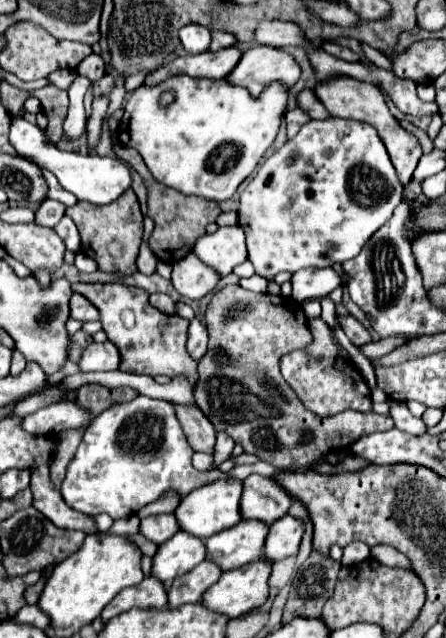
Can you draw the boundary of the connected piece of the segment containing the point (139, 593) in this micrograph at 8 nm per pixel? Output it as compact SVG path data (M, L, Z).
M145 577L139 585L121 591L121 595L117 595L111 603L107 603L105 609L101 611L101 621L109 621L111 617L125 613L133 607L163 609L165 605L167 605L165 585L157 583L157 579L153 579L153 577Z

